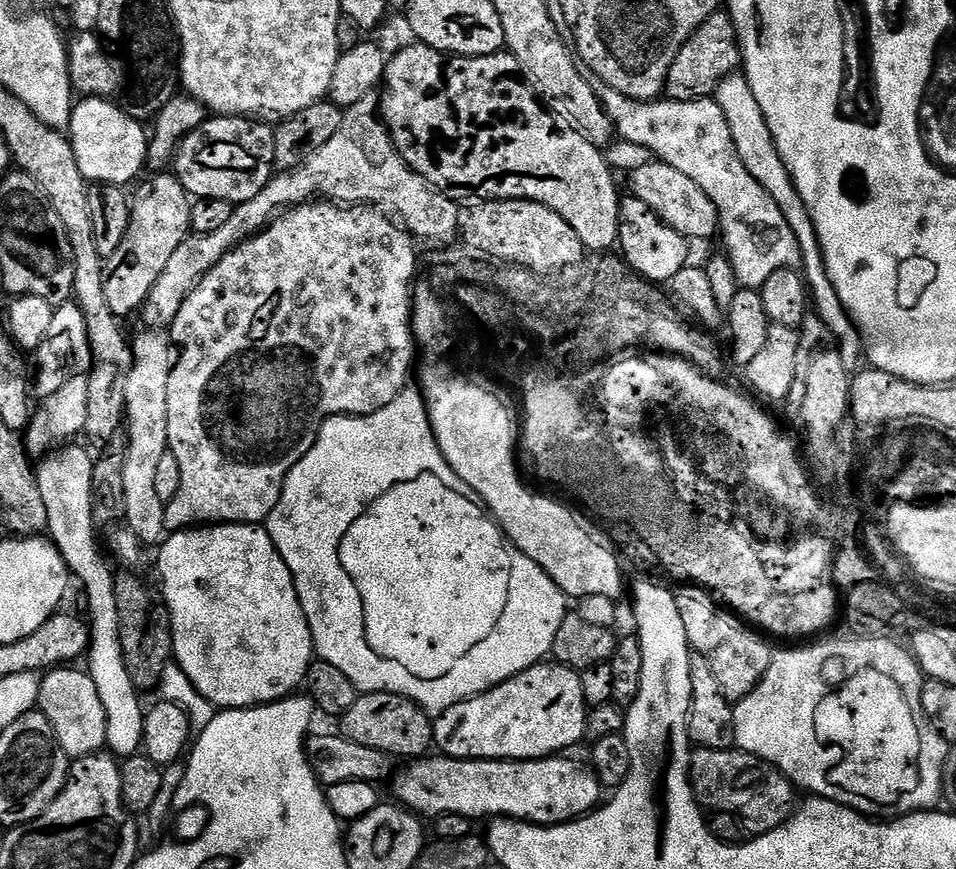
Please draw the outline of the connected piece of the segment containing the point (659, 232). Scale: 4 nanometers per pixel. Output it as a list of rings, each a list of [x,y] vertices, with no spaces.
[[[625,195],[620,202],[618,210],[618,241],[619,251],[624,251],[623,263],[631,268],[638,276],[652,281],[657,286],[667,285],[690,262],[688,256],[689,241],[678,230],[666,226],[646,202],[642,202],[636,196]]]

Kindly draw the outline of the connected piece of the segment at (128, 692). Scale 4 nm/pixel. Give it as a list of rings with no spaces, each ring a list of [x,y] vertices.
[[[76,442],[57,447],[39,461],[36,468],[38,490],[42,490],[42,503],[46,505],[47,535],[60,551],[68,571],[81,580],[88,599],[87,619],[90,621],[90,643],[86,653],[86,671],[98,689],[98,698],[106,706],[106,745],[109,753],[124,758],[129,755],[128,744],[139,745],[144,738],[144,713],[140,708],[138,689],[126,674],[124,651],[120,641],[118,602],[114,571],[104,562],[96,546],[98,521],[92,517],[92,462],[93,453],[79,448]]]

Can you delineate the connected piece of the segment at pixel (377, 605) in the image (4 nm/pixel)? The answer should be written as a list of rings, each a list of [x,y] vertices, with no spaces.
[[[412,386],[405,388],[398,394],[398,398],[394,398],[394,402],[390,402],[390,406],[386,406],[369,416],[333,416],[325,420],[315,435],[316,441],[312,449],[290,470],[290,474],[282,486],[278,504],[268,515],[266,527],[278,554],[282,554],[282,562],[286,562],[286,566],[290,566],[290,574],[294,578],[294,586],[298,590],[298,598],[302,602],[306,622],[312,631],[312,646],[315,655],[321,660],[330,662],[330,666],[338,666],[338,670],[342,670],[342,674],[346,674],[346,678],[350,678],[350,682],[354,682],[354,686],[361,693],[393,692],[399,696],[410,698],[429,714],[439,714],[458,702],[470,699],[471,696],[477,696],[486,690],[497,688],[502,682],[506,682],[510,678],[522,674],[527,668],[533,668],[535,664],[541,663],[551,653],[554,646],[554,634],[558,634],[558,626],[562,626],[565,616],[569,615],[568,604],[570,604],[570,600],[569,597],[565,596],[563,590],[556,585],[554,578],[550,578],[550,574],[546,574],[546,570],[542,570],[542,566],[538,566],[538,562],[534,562],[526,554],[522,554],[522,550],[518,550],[512,544],[512,541],[504,535],[500,525],[473,499],[474,494],[470,490],[470,486],[466,486],[466,482],[462,482],[462,478],[458,478],[458,474],[454,474],[454,470],[448,465],[446,458],[440,452],[436,436],[432,432],[432,424],[428,421],[428,406],[424,402],[423,395],[417,389],[415,392],[414,388]]]

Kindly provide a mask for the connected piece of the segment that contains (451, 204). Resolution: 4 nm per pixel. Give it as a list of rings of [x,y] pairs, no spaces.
[[[371,92],[362,98],[362,102],[354,102],[354,106],[347,108],[342,126],[338,126],[338,134],[334,134],[334,138],[330,138],[322,150],[314,150],[306,163],[292,172],[273,175],[254,199],[235,205],[230,219],[219,230],[214,230],[214,234],[188,235],[182,246],[170,254],[166,270],[162,270],[158,282],[154,282],[147,307],[156,308],[164,322],[171,322],[196,283],[215,264],[222,262],[224,255],[268,227],[281,210],[307,204],[316,197],[327,198],[344,206],[375,206],[395,217],[413,237],[421,241],[451,237],[460,222],[461,209],[457,201],[427,184],[398,154],[380,114],[380,97],[376,92]]]

